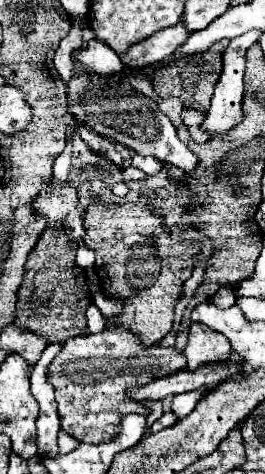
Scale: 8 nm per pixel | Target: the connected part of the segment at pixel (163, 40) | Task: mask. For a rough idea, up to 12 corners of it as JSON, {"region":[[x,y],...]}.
{"region":[[183,20],[131,46],[129,66],[155,64],[187,42]]}

